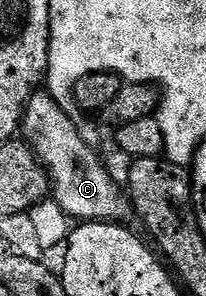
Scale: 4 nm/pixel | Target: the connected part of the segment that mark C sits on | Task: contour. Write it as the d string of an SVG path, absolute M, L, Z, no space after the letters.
M35 92L22 113L21 133L31 150L41 160L46 172L50 176L52 187L52 198L60 208L67 214L70 220L81 220L82 222L117 222L119 224L131 217L132 207L127 191L121 185L113 182L112 176L106 170L105 161L86 143L84 135L78 131L78 126L66 115L67 107L57 102L48 92Z

